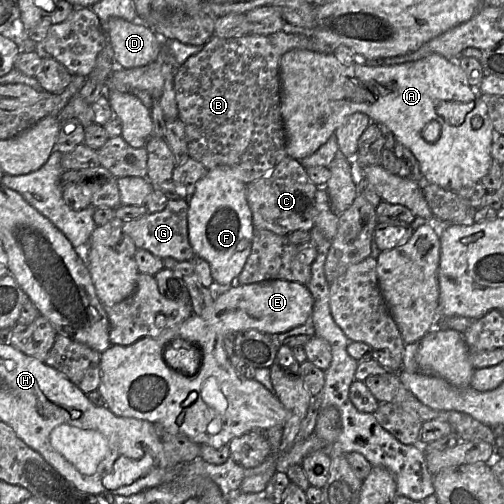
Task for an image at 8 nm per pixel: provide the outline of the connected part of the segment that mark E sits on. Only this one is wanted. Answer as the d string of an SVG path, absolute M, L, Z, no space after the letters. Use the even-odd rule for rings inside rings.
M276 279L231 287L214 300L209 317L192 314L158 337L144 337L128 346L112 344L100 354L101 378L97 391L106 401L110 411L117 416L146 420L170 434L183 435L199 445L210 445L217 449L247 432L264 432L275 426L283 426L288 415L285 407L275 393L270 392L263 384L237 373L225 353L223 338L228 333L243 330L258 330L266 334L286 332L308 321L312 308L311 292L304 284L298 282ZM177 339L194 343L201 352L200 366L194 374L189 374L190 371L182 359L168 353L174 345L173 341Z

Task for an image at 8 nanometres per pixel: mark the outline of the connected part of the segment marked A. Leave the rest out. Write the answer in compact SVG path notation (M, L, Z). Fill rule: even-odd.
M293 49L283 54L280 58L280 82L281 82L281 116L287 137L286 153L288 157L301 160L315 153L323 144L325 144L328 141L328 139L333 134L335 134L336 129L344 123L347 117L349 117L354 113L361 112L368 115L372 122L375 122L377 124L383 124L391 130L391 132L394 134L396 138L396 141L403 144L414 154L414 156L419 162L420 170L423 176L430 184L436 184L443 189L457 192L462 188L470 187L475 185L476 183L479 183L480 180L488 173L490 169L491 163L493 161L493 158L491 156L492 144L497 135L494 132L493 125L488 114L487 106L480 98L479 91L469 84L464 71L455 60L449 60L439 54L432 54L417 61L406 62L398 65L367 66L365 64L359 64L356 62L352 64L344 64L338 60L338 58L335 56L334 53L319 53L307 49ZM445 101L454 101L462 103L475 101L476 104L474 109L469 114L467 114L462 124L455 126L449 124L443 117L437 114L438 105L441 102ZM474 117L480 117L482 119L482 125L479 129L473 128L471 120ZM434 121L439 123L440 125L440 136L436 142L431 143L430 141L427 141L425 139L424 131L427 128L427 126Z

